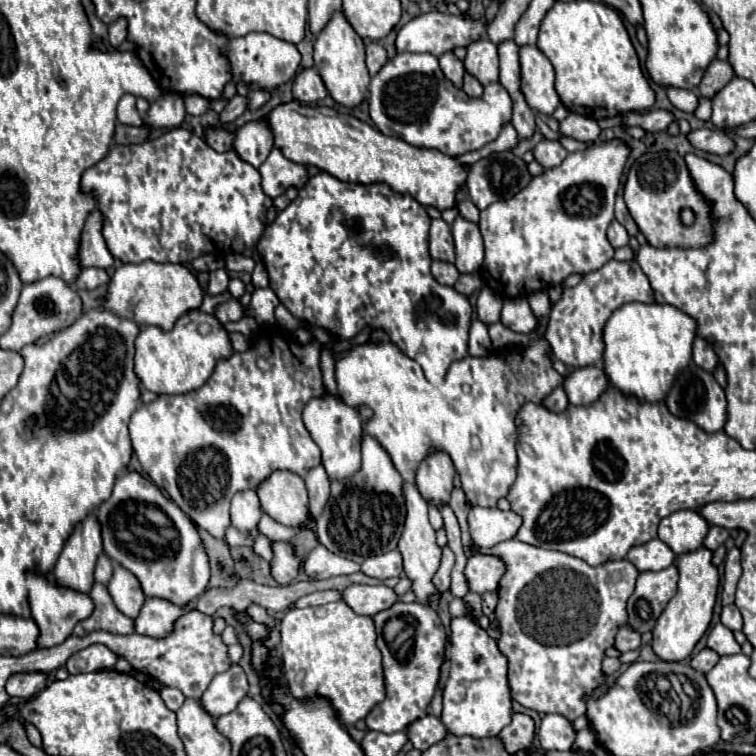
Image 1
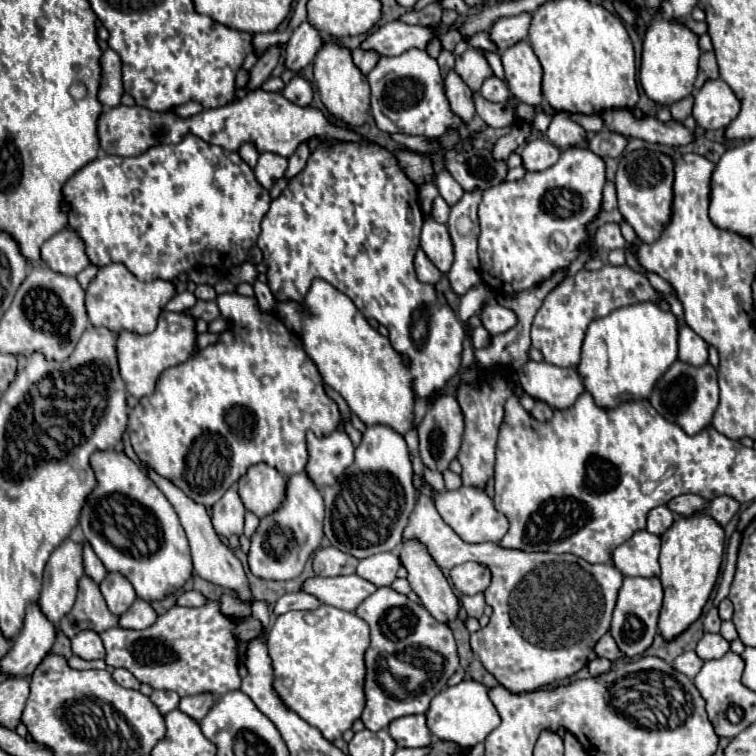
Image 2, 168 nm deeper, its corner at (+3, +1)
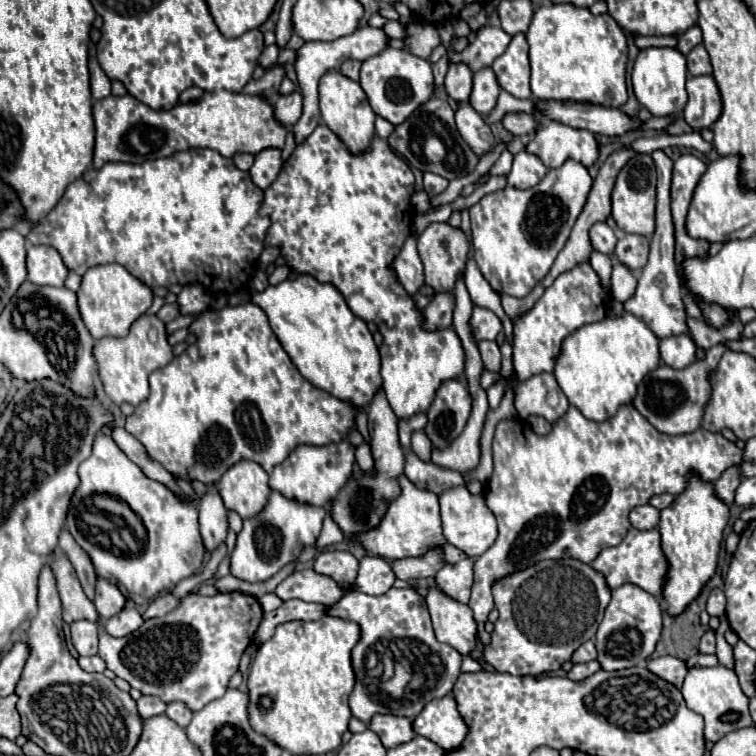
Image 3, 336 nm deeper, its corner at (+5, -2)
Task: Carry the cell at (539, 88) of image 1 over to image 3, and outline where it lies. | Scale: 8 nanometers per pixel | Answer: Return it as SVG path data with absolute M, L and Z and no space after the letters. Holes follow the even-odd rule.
M513 35L507 51L493 61L493 71L497 73L497 81L501 89L511 93L517 99L529 99L529 55L527 55L527 41L525 35Z

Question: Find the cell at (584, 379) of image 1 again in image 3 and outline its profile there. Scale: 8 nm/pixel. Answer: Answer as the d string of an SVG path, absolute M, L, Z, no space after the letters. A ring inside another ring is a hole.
M541 373L541 375L533 375L525 383L517 383L515 409L521 415L521 419L527 419L529 415L541 415L553 423L569 409L569 401L563 395L563 391L557 387L553 373ZM551 389L555 389L559 393L559 405L555 409L551 409L547 405L547 391L551 391Z

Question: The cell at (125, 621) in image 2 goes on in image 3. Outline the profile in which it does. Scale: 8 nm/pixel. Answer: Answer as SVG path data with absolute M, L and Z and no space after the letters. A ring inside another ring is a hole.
M123 609L119 615L113 615L111 619L105 621L105 629L113 637L125 637L125 635L137 631L137 627L141 627L141 623L143 623L143 617L137 609Z

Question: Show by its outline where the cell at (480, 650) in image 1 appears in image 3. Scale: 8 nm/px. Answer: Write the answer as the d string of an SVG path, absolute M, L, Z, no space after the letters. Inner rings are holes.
M453 693L429 701L415 717L413 729L417 735L437 743L443 751L459 749L465 735L469 735L469 725L461 719Z

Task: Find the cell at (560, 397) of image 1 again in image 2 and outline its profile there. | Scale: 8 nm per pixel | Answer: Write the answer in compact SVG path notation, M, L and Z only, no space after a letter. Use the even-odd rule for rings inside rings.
M535 402L535 408L533 408L531 414L535 416L535 420L539 420L539 422L547 422L547 420L551 420L553 410L547 408L547 404L543 404L543 402Z

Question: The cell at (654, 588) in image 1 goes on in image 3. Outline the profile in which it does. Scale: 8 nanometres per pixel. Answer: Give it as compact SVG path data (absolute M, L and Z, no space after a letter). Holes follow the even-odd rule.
M625 583L611 593L611 603L605 609L605 617L597 629L597 661L605 671L627 669L635 665L643 665L649 655L655 651L655 645L661 635L661 607L659 599L641 591L641 587L633 587L633 583Z

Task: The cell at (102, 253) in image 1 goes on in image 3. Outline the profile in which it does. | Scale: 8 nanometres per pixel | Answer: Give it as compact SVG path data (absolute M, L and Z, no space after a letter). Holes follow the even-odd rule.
M33 245L27 249L29 253L29 281L35 285L51 285L63 287L69 275L69 267L65 267L61 255L57 255L55 247Z

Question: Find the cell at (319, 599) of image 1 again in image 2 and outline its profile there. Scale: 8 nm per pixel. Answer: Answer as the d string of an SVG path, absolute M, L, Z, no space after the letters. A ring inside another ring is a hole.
M293 592L293 594L281 596L281 598L275 602L273 612L275 612L277 616L281 616L281 614L285 614L285 612L289 612L289 610L315 610L315 608L319 608L319 606L321 606L321 602L319 602L315 596L305 594L305 592Z

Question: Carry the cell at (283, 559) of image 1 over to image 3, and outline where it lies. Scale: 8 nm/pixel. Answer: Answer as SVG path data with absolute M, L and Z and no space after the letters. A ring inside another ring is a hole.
M273 491L269 495L267 507L259 515L243 521L243 529L237 535L235 551L231 553L231 573L237 579L249 583L273 577L287 563L295 561L305 547L313 547L317 543L323 519L325 519L323 507L297 503L297 499L285 499L285 495Z

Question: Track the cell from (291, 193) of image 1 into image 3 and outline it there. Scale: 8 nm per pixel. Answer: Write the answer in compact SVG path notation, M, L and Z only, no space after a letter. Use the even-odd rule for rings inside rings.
M361 27L357 29L355 33L347 35L347 37L339 37L335 41L311 41L311 43L305 43L297 55L297 63L295 63L295 69L297 69L297 79L299 79L299 85L301 85L301 93L303 93L303 115L301 119L293 125L293 135L295 135L295 143L303 143L311 133L313 129L319 125L319 103L317 103L317 83L321 79L321 75L331 69L331 67L341 67L343 61L347 59L357 59L357 61L365 61L373 55L379 55L385 47L389 47L389 37L383 29L377 29L377 27Z

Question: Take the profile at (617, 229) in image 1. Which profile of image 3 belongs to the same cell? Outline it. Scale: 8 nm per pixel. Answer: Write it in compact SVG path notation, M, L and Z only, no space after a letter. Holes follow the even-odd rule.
M595 223L591 227L589 235L591 235L591 243L593 243L595 251L605 253L605 255L613 253L615 243L617 243L617 235L613 233L613 229L607 223Z

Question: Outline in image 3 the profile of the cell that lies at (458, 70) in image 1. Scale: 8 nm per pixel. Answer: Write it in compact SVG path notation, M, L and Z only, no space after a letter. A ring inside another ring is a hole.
M469 101L457 103L455 121L457 121L457 129L459 129L461 137L469 143L469 147L477 155L483 155L483 153L491 151L491 147L495 145L495 139L491 135L491 129L483 121L483 117L471 107Z

